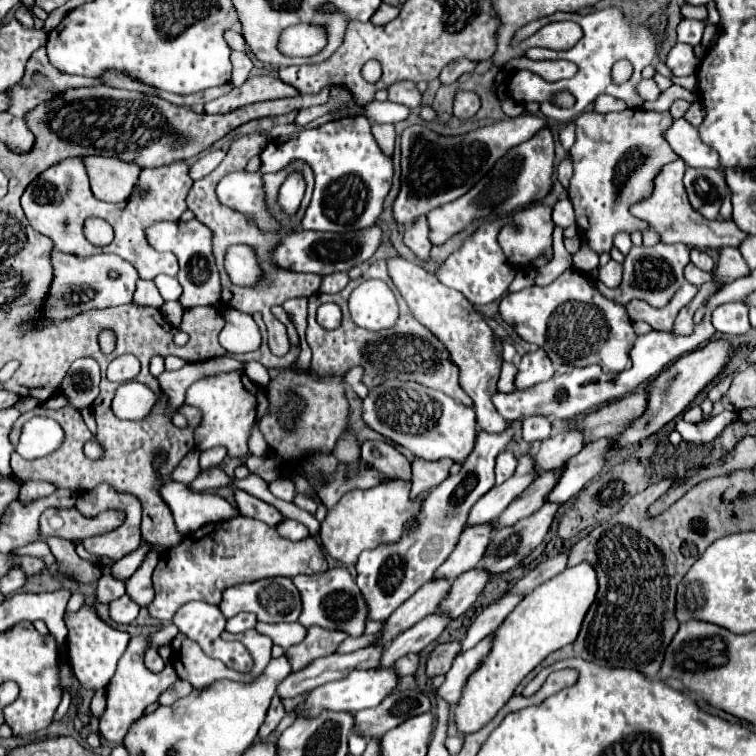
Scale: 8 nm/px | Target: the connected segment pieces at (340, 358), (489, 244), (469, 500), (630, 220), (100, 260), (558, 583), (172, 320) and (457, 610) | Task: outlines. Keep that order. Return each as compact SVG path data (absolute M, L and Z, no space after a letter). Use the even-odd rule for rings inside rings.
M361 277L355 281L349 281L349 285L335 293L335 295L325 295L325 293L315 293L309 297L309 327L307 327L307 343L313 351L313 359L311 359L311 373L315 373L317 377L339 377L343 379L345 373L353 367L363 367L365 371L365 379L363 383L373 389L381 383L385 383L387 379L401 379L401 381L415 381L421 383L429 389L437 389L443 391L445 395L457 399L463 405L473 407L471 397L461 389L459 385L459 367L451 361L449 357L449 349L425 327L421 325L411 311L407 309L405 299L399 295L399 291L395 291L397 303L399 303L399 319L393 327L385 329L385 331L367 331L361 329L359 325L353 323L349 309L347 309L347 299L349 293L361 283ZM333 301L339 307L343 307L343 325L337 331L327 331L323 327L319 327L319 323L315 321L315 311L319 305Z
M511 215L493 219L493 221L483 221L465 241L463 247L455 253L451 253L445 263L437 269L437 277L441 283L445 283L447 287L453 287L457 291L461 291L467 301L471 301L473 305L485 305L491 301L501 299L511 281L513 281L513 267L507 263L507 257L503 253L503 249L497 243L497 235L505 225L511 225Z
M521 421L511 425L509 435L489 435L485 431L479 431L473 455L469 455L461 471L433 487L423 499L417 517L411 521L417 527L405 529L401 539L395 543L383 543L375 551L363 551L359 555L359 561L355 565L357 585L365 595L365 601L369 603L369 619L389 619L389 615L399 609L419 587L431 581L437 567L445 563L445 559L449 559L461 539L461 533L467 529L471 507L493 487L495 457L499 455L499 451L505 449L519 425Z
M625 109L623 113L583 113L575 121L577 139L571 147L573 177L567 189L575 207L577 225L591 251L609 253L617 233L647 231L649 223L629 213L631 205L653 193L653 181L663 165L677 161L679 155L665 143L663 133L673 125L669 111Z
M53 251L53 269L55 269L53 287L49 291L49 297L43 309L43 315L51 319L67 319L87 309L103 309L103 307L131 303L135 293L135 283L139 279L137 269L129 265L129 261L109 253L79 257L73 253Z
M579 563L567 567L553 579L545 581L533 589L503 621L497 629L493 651L487 655L485 663L469 677L461 703L455 709L455 723L463 733L475 733L487 725L497 711L513 697L517 685L543 663L553 651L573 643L581 631L585 613L595 603L597 597L597 571L591 563Z
M179 301L165 302L160 309L167 323L175 328L180 326L184 310Z
M469 569L465 573L461 573L455 581L453 581L453 587L451 587L451 593L447 595L447 599L441 603L441 611L459 617L463 615L473 603L475 599L481 595L481 591L485 589L485 585L489 583L491 579L491 571L487 569Z

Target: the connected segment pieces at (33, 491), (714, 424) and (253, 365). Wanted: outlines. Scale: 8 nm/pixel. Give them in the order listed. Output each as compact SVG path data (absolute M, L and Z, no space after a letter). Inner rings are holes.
M29 481L29 483L23 483L23 487L19 491L19 501L29 503L29 501L35 501L35 499L43 499L43 497L49 497L53 491L55 491L55 487L51 483Z
M725 411L725 413L719 413L711 419L705 419L701 423L687 423L687 421L677 421L675 429L681 433L683 441L687 443L693 443L693 445L703 445L703 443L711 443L721 431L725 425L729 425L731 421L737 419L737 413L731 413L731 411Z
M251 361L245 365L245 374L261 387L266 387L270 382L268 370L257 361Z

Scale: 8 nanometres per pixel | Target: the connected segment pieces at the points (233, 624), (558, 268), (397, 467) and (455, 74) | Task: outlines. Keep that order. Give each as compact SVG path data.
M241 613L241 615L227 619L227 631L229 633L243 633L243 631L255 629L255 623L257 623L257 617L253 613Z
M555 227L555 233L553 233L553 259L537 271L535 285L549 285L551 281L555 281L569 267L571 267L571 255L563 247L563 229Z
M365 441L361 445L361 459L369 465L375 465L391 479L411 481L411 461L389 441Z
M457 59L443 67L439 79L441 79L441 83L455 83L463 73L473 73L475 67L477 67L477 63L471 59Z

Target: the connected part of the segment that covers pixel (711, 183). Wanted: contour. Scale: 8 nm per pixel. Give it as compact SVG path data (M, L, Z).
M689 167L685 173L685 189L695 211L705 219L717 219L721 201L727 195L727 181L719 171Z

